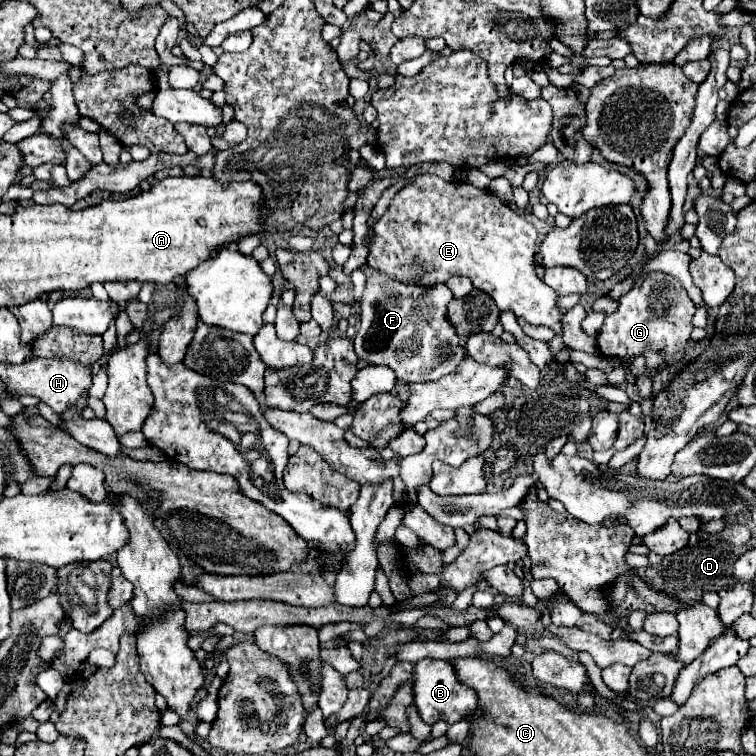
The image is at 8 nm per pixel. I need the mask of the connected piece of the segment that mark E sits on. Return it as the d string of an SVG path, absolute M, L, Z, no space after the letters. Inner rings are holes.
M418 175L418 179L396 193L390 209L374 223L374 241L368 253L368 265L386 271L388 275L412 283L446 283L452 275L464 275L474 287L486 291L502 313L512 311L516 317L524 317L528 323L550 327L554 333L562 333L564 311L558 307L560 295L548 287L536 275L536 241L538 233L532 223L512 213L494 193L478 189L462 181L444 181L436 175Z

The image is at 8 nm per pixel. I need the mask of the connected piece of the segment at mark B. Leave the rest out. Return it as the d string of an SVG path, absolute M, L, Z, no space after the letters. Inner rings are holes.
M420 659L414 665L412 673L412 689L414 689L414 701L418 707L420 717L424 723L432 725L436 721L446 721L448 725L464 719L468 713L472 713L478 705L478 693L472 691L466 683L462 683L456 677L456 671L450 661L440 661L440 659Z

